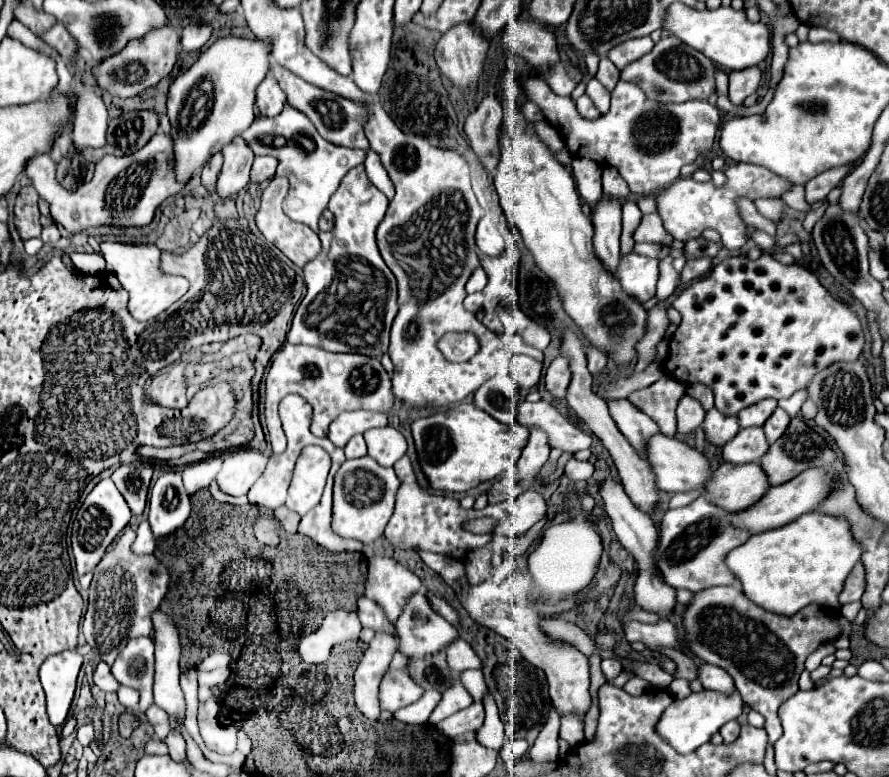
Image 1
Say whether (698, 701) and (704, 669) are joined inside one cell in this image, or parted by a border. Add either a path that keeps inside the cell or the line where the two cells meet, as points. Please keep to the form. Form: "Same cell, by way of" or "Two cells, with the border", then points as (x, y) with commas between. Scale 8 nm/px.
Two cells, with the border (704, 689), (712, 690), (715, 692), (721, 692), (721, 694), (726, 694), (727, 696), (733, 695), (737, 691)

